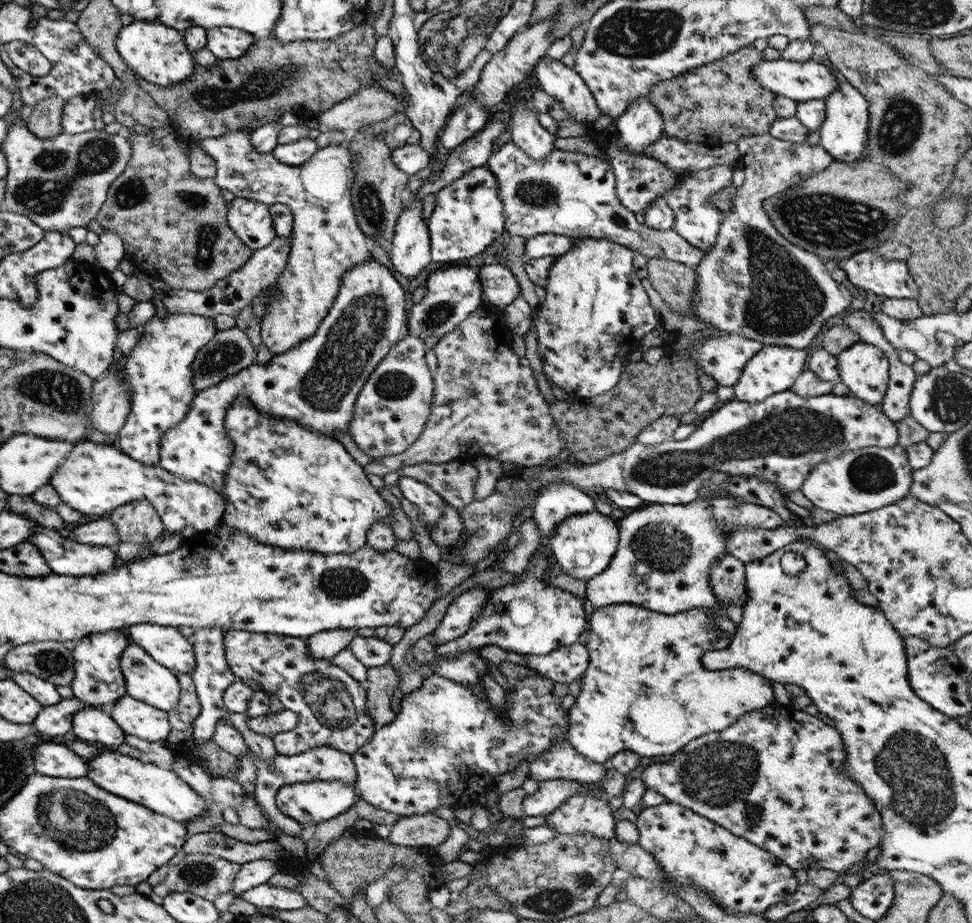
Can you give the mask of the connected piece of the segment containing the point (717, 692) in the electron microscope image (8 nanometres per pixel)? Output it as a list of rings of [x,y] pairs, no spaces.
[[[615,604],[597,609],[589,609],[587,644],[584,645],[589,656],[589,663],[586,671],[582,674],[583,678],[579,694],[575,697],[575,702],[571,704],[568,710],[568,731],[566,732],[568,743],[575,749],[577,754],[580,754],[589,762],[607,763],[607,760],[620,750],[630,750],[633,754],[647,758],[650,756],[661,756],[661,754],[673,756],[675,752],[683,748],[692,738],[724,730],[735,723],[743,714],[771,704],[773,700],[773,688],[771,687],[771,682],[766,678],[739,666],[723,670],[707,670],[703,668],[701,657],[703,657],[705,651],[712,649],[711,643],[714,640],[723,639],[724,636],[732,635],[735,630],[736,628],[726,618],[726,614],[721,614],[719,618],[709,618],[705,614],[705,609],[685,610],[685,612],[671,615],[655,613],[639,606],[633,606],[633,604]]]

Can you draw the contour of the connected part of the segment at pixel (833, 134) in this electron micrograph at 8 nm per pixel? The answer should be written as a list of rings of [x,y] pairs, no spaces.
[[[828,60],[821,62],[835,75],[836,89],[823,99],[825,119],[817,130],[819,146],[833,159],[845,164],[855,164],[864,159],[863,149],[867,141],[868,105],[856,88],[853,88]]]

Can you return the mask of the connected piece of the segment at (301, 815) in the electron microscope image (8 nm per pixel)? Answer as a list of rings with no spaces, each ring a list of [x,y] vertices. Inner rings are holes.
[[[338,780],[291,783],[280,786],[274,794],[275,806],[281,814],[310,829],[318,822],[329,820],[329,818],[345,812],[357,799],[359,799],[358,791],[354,788],[354,784],[344,784]]]

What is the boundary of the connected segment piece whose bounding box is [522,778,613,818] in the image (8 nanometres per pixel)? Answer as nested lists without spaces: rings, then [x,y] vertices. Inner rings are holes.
[[[554,778],[553,780],[538,781],[538,787],[535,792],[526,794],[522,800],[522,811],[524,818],[530,816],[547,816],[553,812],[561,803],[564,803],[573,793],[581,793],[591,791],[597,793],[605,802],[613,800],[606,798],[607,796],[602,791],[600,785],[593,783],[585,783],[575,780],[565,780]]]

